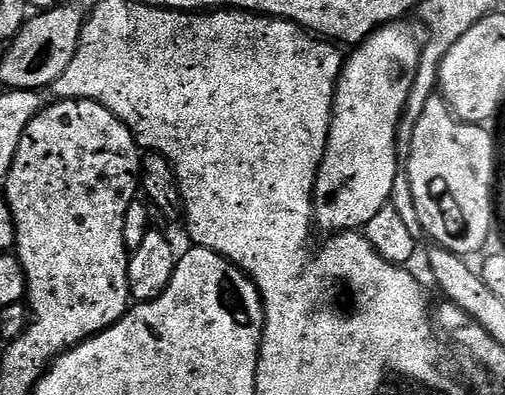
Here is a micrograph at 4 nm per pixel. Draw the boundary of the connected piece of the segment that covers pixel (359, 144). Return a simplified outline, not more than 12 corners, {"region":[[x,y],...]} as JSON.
{"region":[[419,21],[347,55],[314,222],[360,232],[393,201]]}

